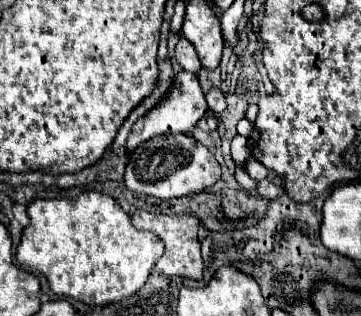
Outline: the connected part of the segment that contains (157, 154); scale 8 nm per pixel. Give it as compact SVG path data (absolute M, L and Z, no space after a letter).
M164 133L152 137L150 143L140 143L136 151L132 151L124 179L126 187L134 193L146 193L160 199L176 199L192 193L202 193L220 181L220 175L220 163L202 143L184 133Z

